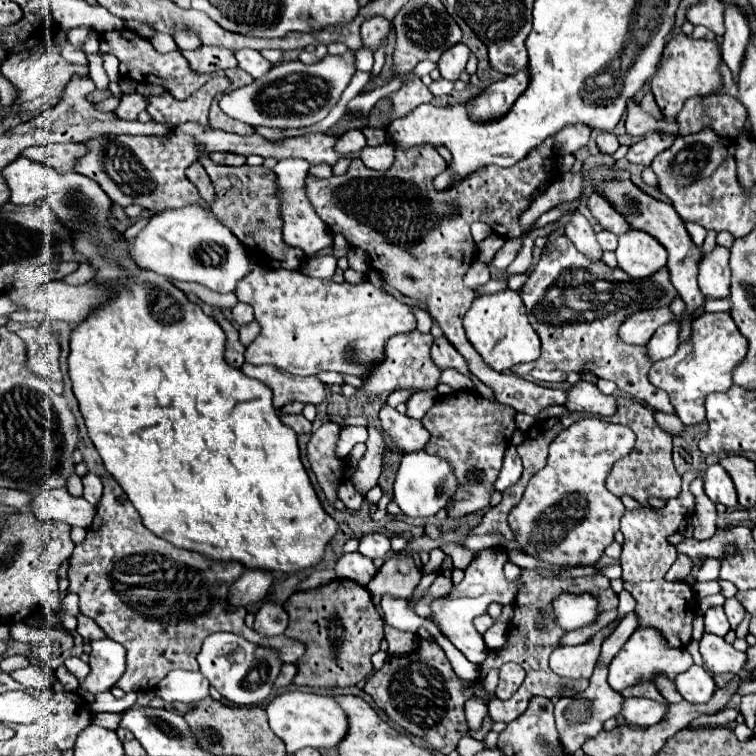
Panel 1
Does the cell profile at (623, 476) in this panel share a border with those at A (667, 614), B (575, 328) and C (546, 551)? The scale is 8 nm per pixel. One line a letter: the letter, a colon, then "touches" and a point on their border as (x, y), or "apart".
A: touches (680, 491)
B: touches (638, 400)
C: touches (619, 459)

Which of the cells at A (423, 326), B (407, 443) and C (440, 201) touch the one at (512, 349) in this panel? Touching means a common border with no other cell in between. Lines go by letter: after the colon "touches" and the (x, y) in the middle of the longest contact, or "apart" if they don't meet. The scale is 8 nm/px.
A: apart
B: apart
C: touches (473, 345)

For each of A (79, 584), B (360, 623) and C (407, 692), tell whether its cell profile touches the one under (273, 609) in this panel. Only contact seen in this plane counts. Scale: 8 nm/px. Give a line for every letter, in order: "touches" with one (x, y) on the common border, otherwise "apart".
A: touches (266, 635)
B: touches (288, 617)
C: apart

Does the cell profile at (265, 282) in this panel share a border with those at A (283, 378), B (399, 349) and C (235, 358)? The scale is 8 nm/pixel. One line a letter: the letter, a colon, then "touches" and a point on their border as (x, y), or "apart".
A: touches (279, 368)
B: touches (383, 350)
C: touches (244, 353)

